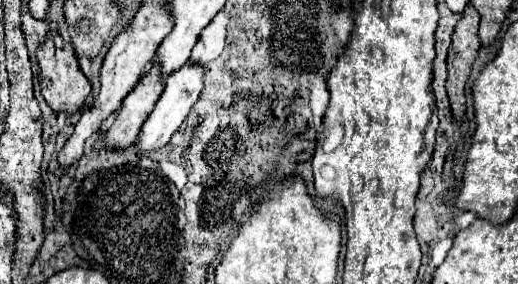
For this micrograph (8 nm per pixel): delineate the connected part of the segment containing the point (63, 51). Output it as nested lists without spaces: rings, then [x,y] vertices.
[[[50,23],[50,31],[46,41],[40,45],[40,49],[36,51],[36,59],[40,65],[40,87],[42,87],[42,95],[46,99],[46,103],[58,113],[58,111],[66,111],[66,113],[76,113],[80,109],[84,109],[84,101],[90,95],[90,81],[84,77],[84,73],[80,71],[76,53],[72,49],[72,43],[66,41],[56,23]]]

